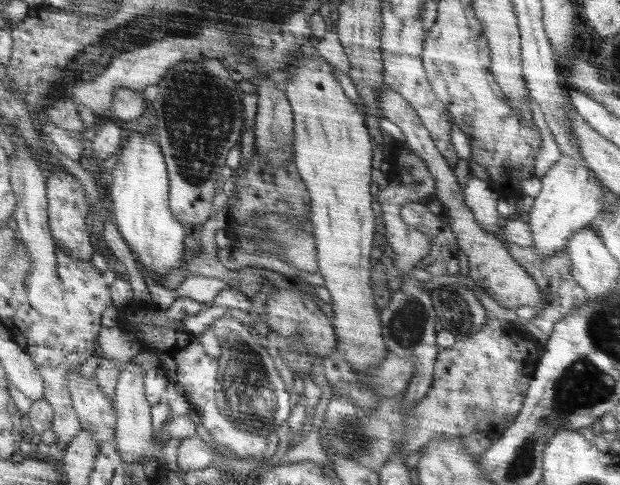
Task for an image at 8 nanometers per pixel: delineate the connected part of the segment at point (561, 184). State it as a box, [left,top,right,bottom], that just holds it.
[522,155,604,257]

